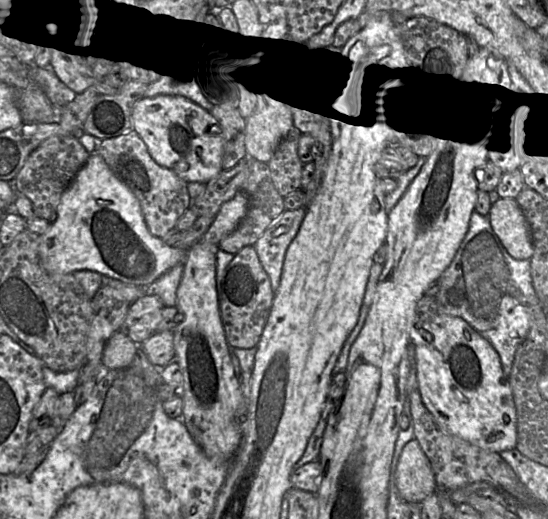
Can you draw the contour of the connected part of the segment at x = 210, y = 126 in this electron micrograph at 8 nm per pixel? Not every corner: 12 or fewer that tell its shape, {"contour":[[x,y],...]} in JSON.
{"contour":[[179,93],[139,99],[132,127],[186,182],[222,170],[217,119]]}

